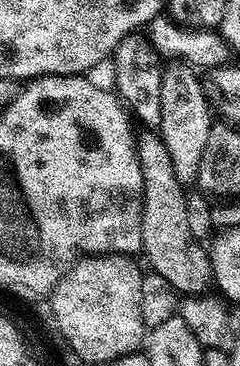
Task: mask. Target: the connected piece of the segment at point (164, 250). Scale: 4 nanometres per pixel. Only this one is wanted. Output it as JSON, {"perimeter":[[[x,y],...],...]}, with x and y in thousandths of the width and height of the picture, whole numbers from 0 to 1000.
{"perimeter":[[[604,361],[567,380],[571,423],[596,470],[604,516],[588,568],[588,680],[596,705],[621,713],[617,735],[679,754],[742,806],[800,809],[858,801],[888,765],[858,675],[804,661],[804,628],[788,620],[788,563],[771,555],[763,503],[729,481],[713,426],[679,393],[667,363]]]}

